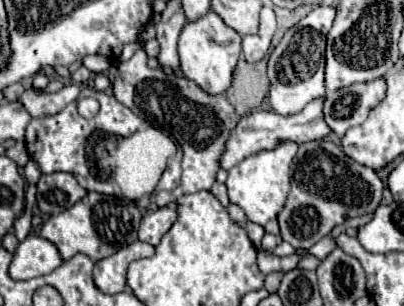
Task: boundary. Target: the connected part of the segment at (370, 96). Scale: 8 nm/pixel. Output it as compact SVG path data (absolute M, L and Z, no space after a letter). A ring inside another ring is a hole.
M377 78L369 84L353 84L329 94L323 102L323 118L339 138L353 126L365 122L369 112L385 98L385 80Z

